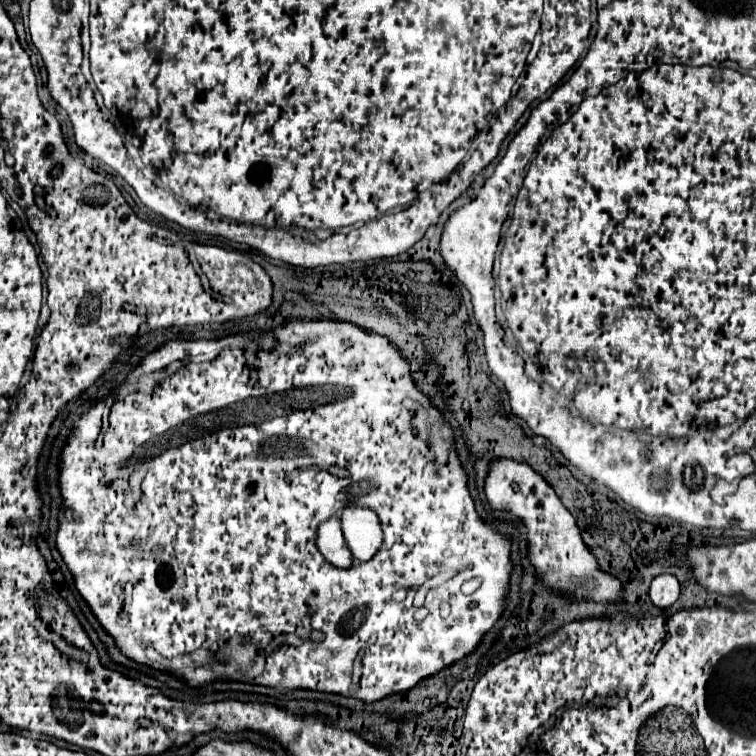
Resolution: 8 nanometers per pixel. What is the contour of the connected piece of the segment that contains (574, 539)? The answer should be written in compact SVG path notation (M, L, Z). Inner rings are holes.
M512 459L494 461L486 477L486 497L492 509L506 509L522 517L528 527L530 561L536 565L538 577L548 587L572 595L594 595L594 601L602 605L620 601L620 595L624 591L622 583L610 573L598 569L596 557L580 537L576 519L560 503L550 485L534 469L530 469L530 465Z

